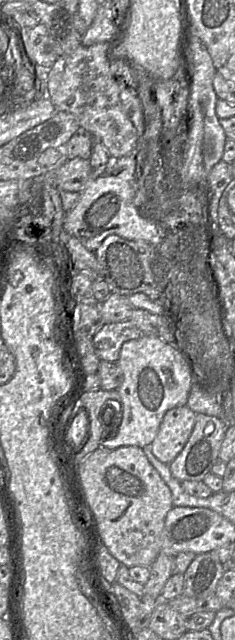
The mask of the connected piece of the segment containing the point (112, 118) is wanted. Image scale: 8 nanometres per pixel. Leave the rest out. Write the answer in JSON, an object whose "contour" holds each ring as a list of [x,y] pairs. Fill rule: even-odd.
{"contour":[[[107,42],[91,46],[80,44],[72,53],[57,59],[49,70],[38,70],[42,96],[46,93],[56,112],[73,114],[80,125],[89,132],[94,143],[101,143],[112,159],[131,153],[138,145],[145,130],[143,105],[137,92],[137,78],[132,76],[124,61],[108,59],[105,55]]]}

